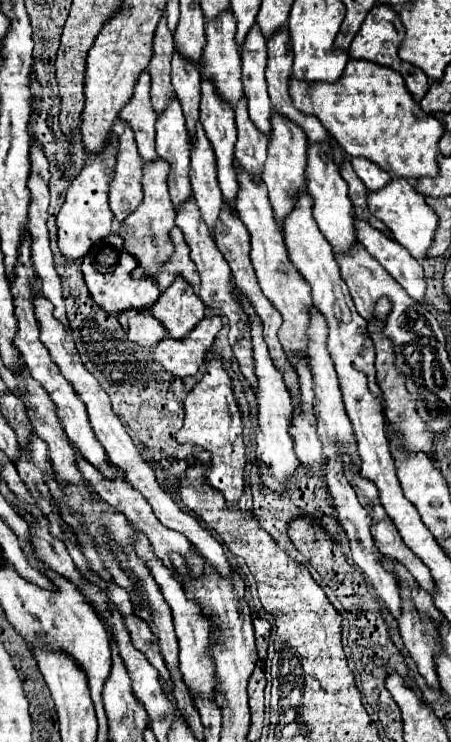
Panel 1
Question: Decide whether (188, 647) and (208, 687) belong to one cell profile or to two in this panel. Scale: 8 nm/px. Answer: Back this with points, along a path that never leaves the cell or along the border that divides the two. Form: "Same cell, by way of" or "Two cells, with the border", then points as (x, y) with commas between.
Same cell, by way of (198, 669)

